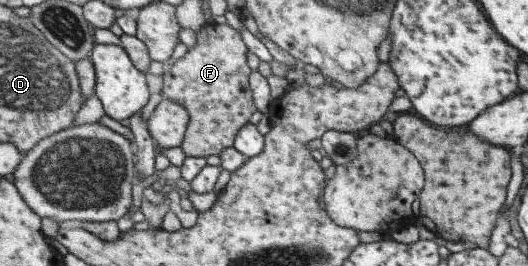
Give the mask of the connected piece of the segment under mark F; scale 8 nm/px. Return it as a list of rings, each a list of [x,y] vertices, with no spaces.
[[[209,23],[196,32],[196,42],[173,66],[165,66],[162,78],[162,97],[180,103],[189,116],[188,126],[179,147],[187,157],[209,157],[219,155],[222,149],[231,147],[237,130],[248,123],[255,113],[248,78],[251,69],[247,67],[247,48],[240,33],[227,24]]]

